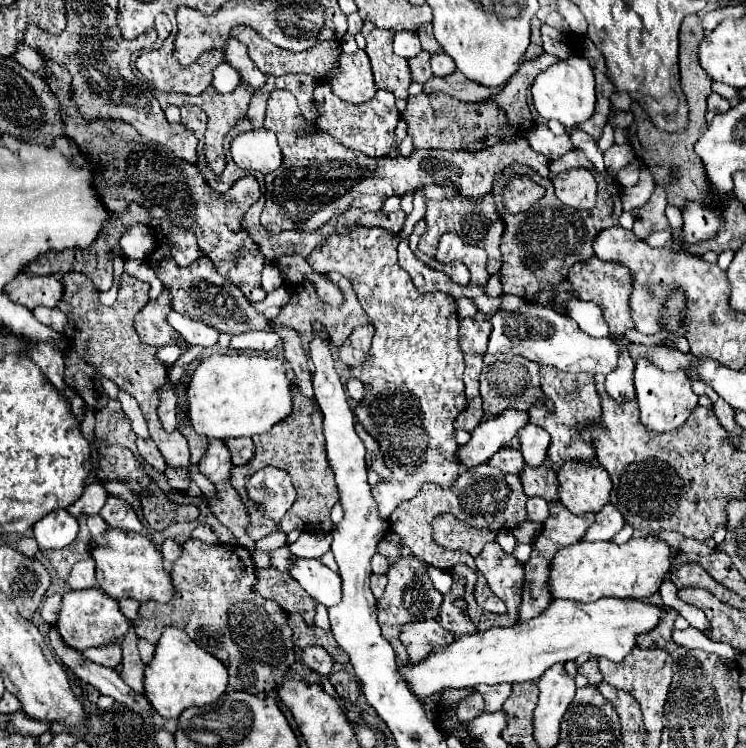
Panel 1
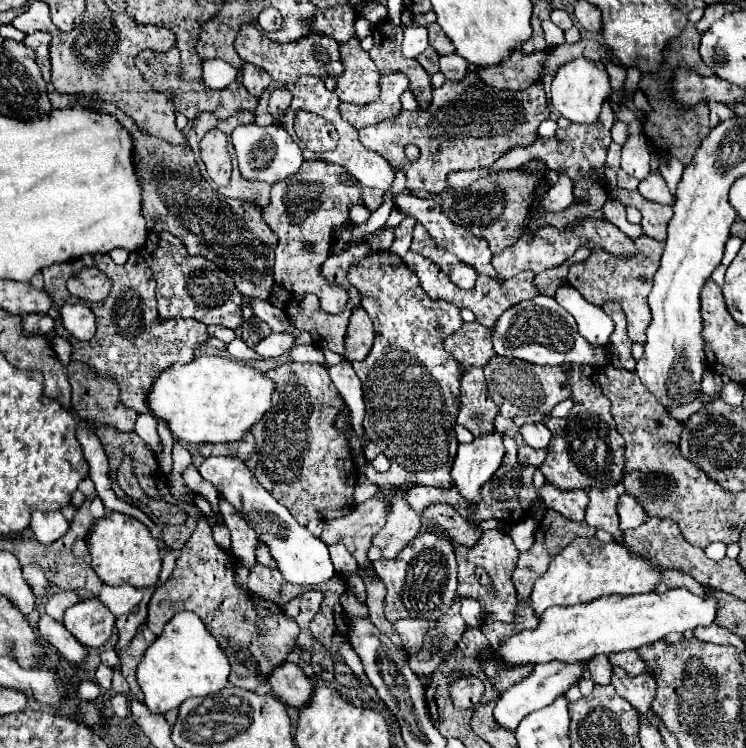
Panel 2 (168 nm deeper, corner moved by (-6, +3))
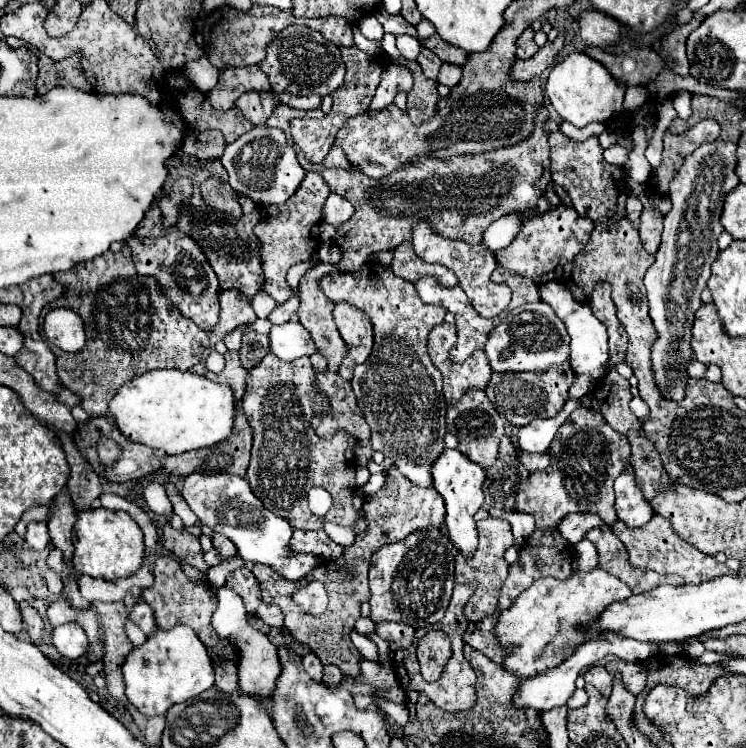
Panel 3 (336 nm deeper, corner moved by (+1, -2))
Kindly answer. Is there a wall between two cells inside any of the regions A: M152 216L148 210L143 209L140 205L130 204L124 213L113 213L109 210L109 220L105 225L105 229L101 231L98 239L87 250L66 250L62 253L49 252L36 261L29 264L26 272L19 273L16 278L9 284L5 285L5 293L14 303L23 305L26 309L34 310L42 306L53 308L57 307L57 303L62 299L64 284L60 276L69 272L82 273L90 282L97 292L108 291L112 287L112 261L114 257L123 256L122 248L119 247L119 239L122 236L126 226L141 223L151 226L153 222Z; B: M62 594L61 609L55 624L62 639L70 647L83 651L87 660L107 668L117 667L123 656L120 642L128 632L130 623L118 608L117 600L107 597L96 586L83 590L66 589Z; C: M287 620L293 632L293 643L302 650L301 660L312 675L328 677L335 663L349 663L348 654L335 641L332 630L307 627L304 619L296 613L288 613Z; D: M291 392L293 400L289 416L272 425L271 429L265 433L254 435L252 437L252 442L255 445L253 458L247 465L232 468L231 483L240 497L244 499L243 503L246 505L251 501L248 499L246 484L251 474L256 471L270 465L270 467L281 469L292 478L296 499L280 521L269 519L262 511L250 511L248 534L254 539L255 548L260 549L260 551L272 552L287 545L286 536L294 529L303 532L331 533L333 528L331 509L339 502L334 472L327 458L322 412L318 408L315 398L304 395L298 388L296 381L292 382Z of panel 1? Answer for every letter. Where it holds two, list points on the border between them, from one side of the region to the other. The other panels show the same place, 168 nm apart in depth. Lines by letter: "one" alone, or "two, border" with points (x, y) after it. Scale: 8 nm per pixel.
A: two, border (24, 272), (34, 275), (57, 274), (59, 276)
B: two, border (119, 643), (117, 641), (110, 642), (102, 646), (90, 647), (83, 651)
C: two, border (302, 650), (310, 645), (321, 646), (334, 663)
D: two, border (286, 535), (281, 531), (275, 531), (255, 541)

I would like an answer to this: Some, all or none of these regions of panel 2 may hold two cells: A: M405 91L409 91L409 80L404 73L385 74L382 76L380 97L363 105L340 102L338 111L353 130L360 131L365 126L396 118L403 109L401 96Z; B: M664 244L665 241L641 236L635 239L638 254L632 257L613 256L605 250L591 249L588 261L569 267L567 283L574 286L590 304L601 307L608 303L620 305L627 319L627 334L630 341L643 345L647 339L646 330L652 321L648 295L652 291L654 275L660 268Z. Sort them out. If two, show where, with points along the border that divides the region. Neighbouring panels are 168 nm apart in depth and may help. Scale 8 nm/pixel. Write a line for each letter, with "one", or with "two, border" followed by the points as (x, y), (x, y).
A: one
B: one

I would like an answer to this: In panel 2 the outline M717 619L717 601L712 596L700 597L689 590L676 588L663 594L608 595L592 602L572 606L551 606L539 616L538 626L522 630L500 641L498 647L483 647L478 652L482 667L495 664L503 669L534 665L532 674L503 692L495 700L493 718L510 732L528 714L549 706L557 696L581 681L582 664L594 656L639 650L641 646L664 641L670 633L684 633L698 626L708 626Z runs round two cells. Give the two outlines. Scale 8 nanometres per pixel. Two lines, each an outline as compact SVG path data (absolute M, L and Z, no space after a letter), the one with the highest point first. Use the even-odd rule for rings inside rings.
M676 588L663 594L657 592L636 595L608 595L592 602L578 603L572 606L551 606L539 616L538 626L522 630L500 641L498 647L483 647L478 652L482 667L495 664L503 669L517 669L526 665L541 665L558 661L564 665L584 664L594 656L619 654L639 650L641 646L664 641L670 633L684 633L698 626L708 626L717 619L717 601L712 596L700 597L689 590Z
M558 661L534 665L532 674L524 678L523 682L516 683L515 686L512 686L512 689L503 692L495 700L493 718L497 725L510 730L510 732L515 732L516 727L519 726L520 722L523 722L524 718L528 717L528 714L549 706L556 700L557 696L571 689L572 684L579 683L583 675L581 666L581 663L564 665L563 662Z

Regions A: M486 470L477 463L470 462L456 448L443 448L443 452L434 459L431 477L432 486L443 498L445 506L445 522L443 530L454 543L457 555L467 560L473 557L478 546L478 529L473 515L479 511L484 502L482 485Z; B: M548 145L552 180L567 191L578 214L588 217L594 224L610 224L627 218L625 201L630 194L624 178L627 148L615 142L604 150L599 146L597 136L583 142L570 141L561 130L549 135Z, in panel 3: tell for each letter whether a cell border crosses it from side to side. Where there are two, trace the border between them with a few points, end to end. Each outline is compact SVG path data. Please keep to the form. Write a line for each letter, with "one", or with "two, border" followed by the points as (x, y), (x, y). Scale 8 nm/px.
A: one
B: two, border (604, 150), (602, 156), (610, 164), (623, 166)

